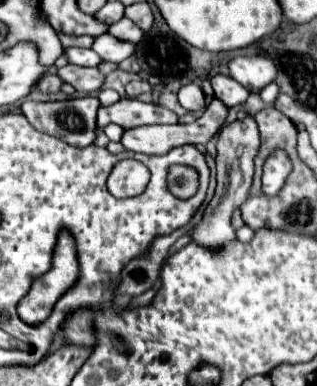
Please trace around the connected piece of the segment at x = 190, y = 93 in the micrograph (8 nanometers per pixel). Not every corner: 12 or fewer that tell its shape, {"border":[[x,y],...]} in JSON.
{"border":[[194,83],[180,87],[180,105],[188,111],[204,107],[204,93]]}

